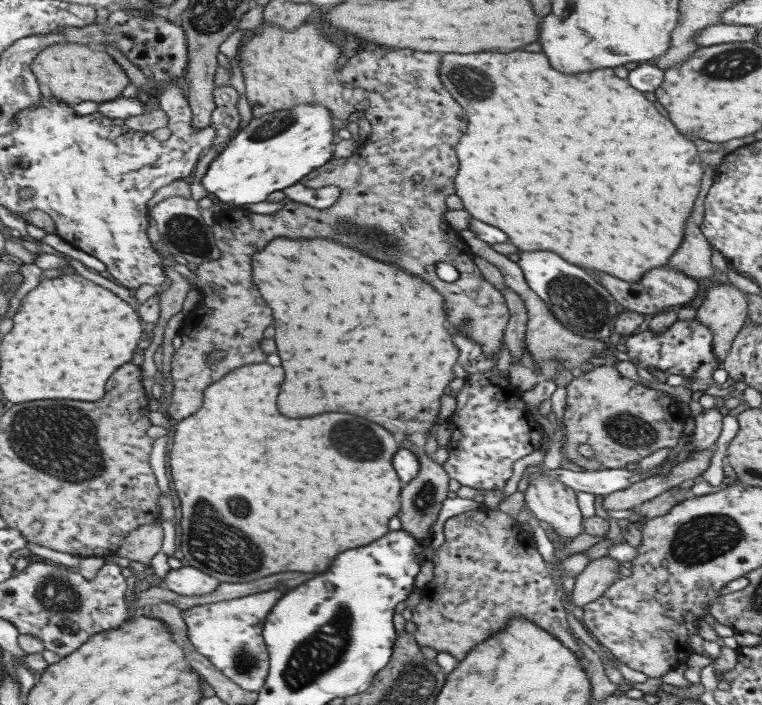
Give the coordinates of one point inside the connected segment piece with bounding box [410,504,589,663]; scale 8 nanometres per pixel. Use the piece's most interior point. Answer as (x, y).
(486, 570)

